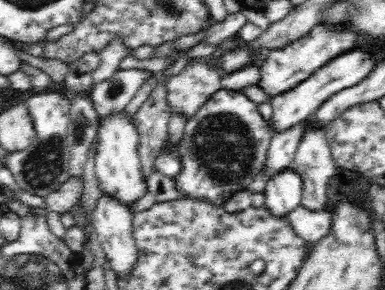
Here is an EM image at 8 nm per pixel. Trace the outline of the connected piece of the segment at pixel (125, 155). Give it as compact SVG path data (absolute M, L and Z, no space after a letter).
M125 110L103 113L98 118L98 130L95 137L95 173L101 192L108 192L118 200L130 204L139 200L147 192L147 181L142 175L141 159L138 154L139 132L132 118Z

